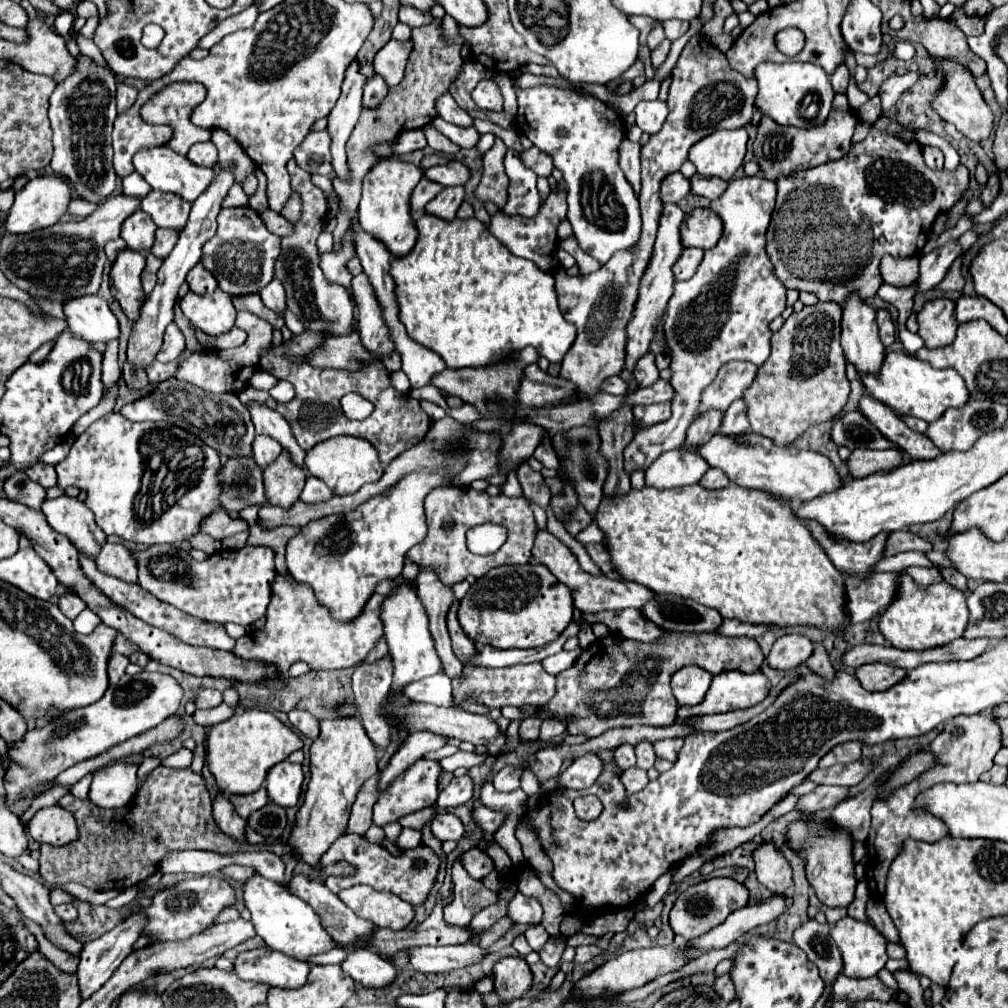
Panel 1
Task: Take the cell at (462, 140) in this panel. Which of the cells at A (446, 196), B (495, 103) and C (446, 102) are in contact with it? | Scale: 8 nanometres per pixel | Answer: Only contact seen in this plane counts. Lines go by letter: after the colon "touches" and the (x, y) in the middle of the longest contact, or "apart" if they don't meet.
A: apart
B: apart
C: touches (453, 123)

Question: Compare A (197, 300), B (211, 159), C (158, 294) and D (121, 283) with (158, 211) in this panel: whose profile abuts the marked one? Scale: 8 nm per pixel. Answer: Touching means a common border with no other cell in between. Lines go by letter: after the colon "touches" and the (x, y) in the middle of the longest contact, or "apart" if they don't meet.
A: apart
B: apart
C: touches (187, 217)
D: apart

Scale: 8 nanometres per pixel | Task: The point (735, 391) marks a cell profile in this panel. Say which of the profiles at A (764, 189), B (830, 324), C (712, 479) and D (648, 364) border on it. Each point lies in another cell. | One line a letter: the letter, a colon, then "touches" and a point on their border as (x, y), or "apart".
A: touches (717, 374)
B: touches (752, 383)
C: apart
D: apart

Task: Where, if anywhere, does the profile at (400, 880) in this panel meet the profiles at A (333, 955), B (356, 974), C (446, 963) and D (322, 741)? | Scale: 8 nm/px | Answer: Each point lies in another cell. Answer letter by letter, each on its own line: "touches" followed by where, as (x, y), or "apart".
A: apart
B: apart
C: apart
D: touches (321, 856)

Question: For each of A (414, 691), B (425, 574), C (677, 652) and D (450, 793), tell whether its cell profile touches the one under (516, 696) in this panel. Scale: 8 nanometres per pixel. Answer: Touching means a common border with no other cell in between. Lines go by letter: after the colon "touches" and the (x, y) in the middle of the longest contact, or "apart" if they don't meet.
A: touches (451, 692)
B: touches (460, 675)
C: touches (555, 691)
D: apart

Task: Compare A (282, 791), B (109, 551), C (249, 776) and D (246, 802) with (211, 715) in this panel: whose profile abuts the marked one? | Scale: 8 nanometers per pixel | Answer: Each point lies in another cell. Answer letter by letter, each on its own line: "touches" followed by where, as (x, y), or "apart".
A: apart
B: apart
C: touches (222, 721)
D: apart

